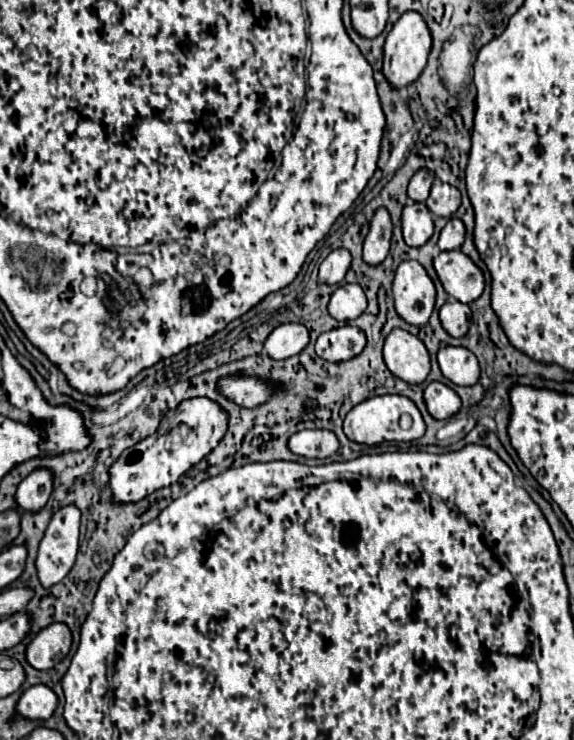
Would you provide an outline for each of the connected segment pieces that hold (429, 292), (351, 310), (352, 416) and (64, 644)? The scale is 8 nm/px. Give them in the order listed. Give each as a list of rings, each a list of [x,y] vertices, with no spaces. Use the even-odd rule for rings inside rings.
[[[405,260],[399,264],[393,280],[393,298],[395,310],[405,322],[413,326],[427,324],[435,308],[435,286],[419,262]]]
[[[359,284],[339,286],[329,300],[329,314],[339,322],[347,322],[361,316],[365,308],[367,308],[367,298]]]
[[[385,394],[385,396],[375,396],[375,398],[369,398],[361,404],[357,404],[349,414],[347,414],[347,422],[345,422],[345,428],[347,428],[347,438],[353,440],[353,442],[359,442],[359,444],[367,444],[367,446],[373,446],[373,444],[379,444],[379,442],[391,442],[391,440],[397,440],[397,442],[411,442],[411,440],[417,440],[425,434],[425,422],[421,418],[421,412],[419,408],[415,406],[413,400],[405,398],[405,396],[399,396],[399,394]],[[401,414],[409,414],[413,418],[413,424],[409,430],[403,430],[399,426],[399,418]]]
[[[63,622],[43,628],[27,646],[27,660],[37,670],[49,670],[59,664],[71,650],[71,630]]]

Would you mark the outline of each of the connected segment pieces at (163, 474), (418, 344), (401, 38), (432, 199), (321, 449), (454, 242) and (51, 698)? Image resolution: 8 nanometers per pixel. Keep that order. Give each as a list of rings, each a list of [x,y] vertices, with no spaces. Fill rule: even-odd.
[[[189,398],[183,400],[177,410],[165,414],[161,428],[141,440],[139,444],[127,448],[117,462],[111,466],[111,492],[115,502],[139,502],[149,492],[165,488],[179,480],[191,466],[203,460],[225,436],[227,432],[227,412],[209,398]]]
[[[399,328],[385,338],[383,356],[387,368],[407,384],[421,384],[431,370],[425,344],[417,336]]]
[[[405,12],[393,30],[387,34],[385,48],[383,48],[383,74],[395,90],[401,90],[415,82],[427,64],[427,56],[431,50],[431,32],[423,18],[417,12]]]
[[[439,178],[433,182],[431,188],[431,196],[427,200],[427,208],[437,214],[437,216],[445,216],[449,218],[451,214],[457,212],[457,208],[461,206],[461,194],[455,186],[451,184],[443,184]]]
[[[301,430],[289,438],[291,452],[305,458],[329,458],[337,452],[339,440],[331,430]]]
[[[451,218],[445,228],[441,230],[441,236],[439,236],[439,250],[457,250],[461,248],[463,244],[463,236],[465,236],[465,226],[459,218]]]
[[[37,684],[37,686],[31,686],[29,690],[23,692],[23,696],[17,704],[17,712],[23,718],[47,720],[55,712],[57,704],[59,704],[57,694],[49,686]]]

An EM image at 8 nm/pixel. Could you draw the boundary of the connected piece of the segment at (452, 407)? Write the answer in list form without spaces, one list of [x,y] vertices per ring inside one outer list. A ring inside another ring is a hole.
[[[431,382],[425,388],[425,404],[433,418],[445,420],[459,412],[461,398],[455,394],[455,390],[445,386],[443,382]]]

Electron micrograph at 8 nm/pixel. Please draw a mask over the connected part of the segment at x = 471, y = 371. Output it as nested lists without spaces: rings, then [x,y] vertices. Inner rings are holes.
[[[445,346],[437,352],[437,362],[447,380],[457,386],[473,386],[479,380],[479,362],[463,346]]]

